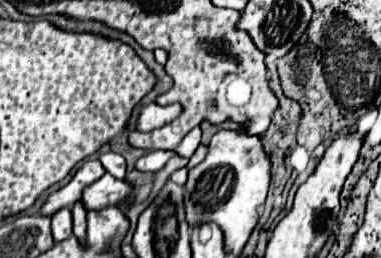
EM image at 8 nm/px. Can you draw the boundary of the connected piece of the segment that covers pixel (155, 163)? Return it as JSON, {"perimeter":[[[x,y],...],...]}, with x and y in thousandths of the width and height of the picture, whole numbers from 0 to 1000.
{"perimeter":[[[402,581],[402,589],[381,597],[375,612],[365,612],[354,651],[381,659],[381,667],[407,667],[407,659],[423,659],[438,636],[438,620],[454,605],[459,605],[454,581]]]}

